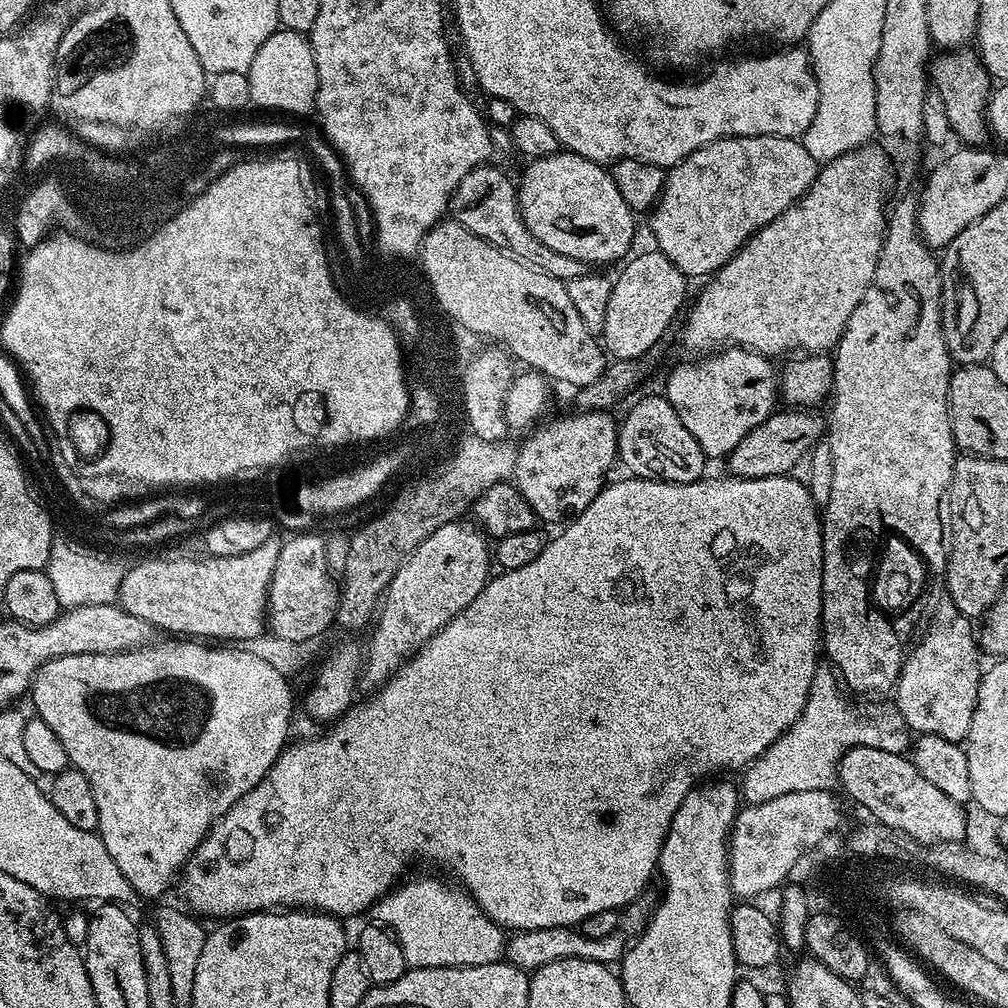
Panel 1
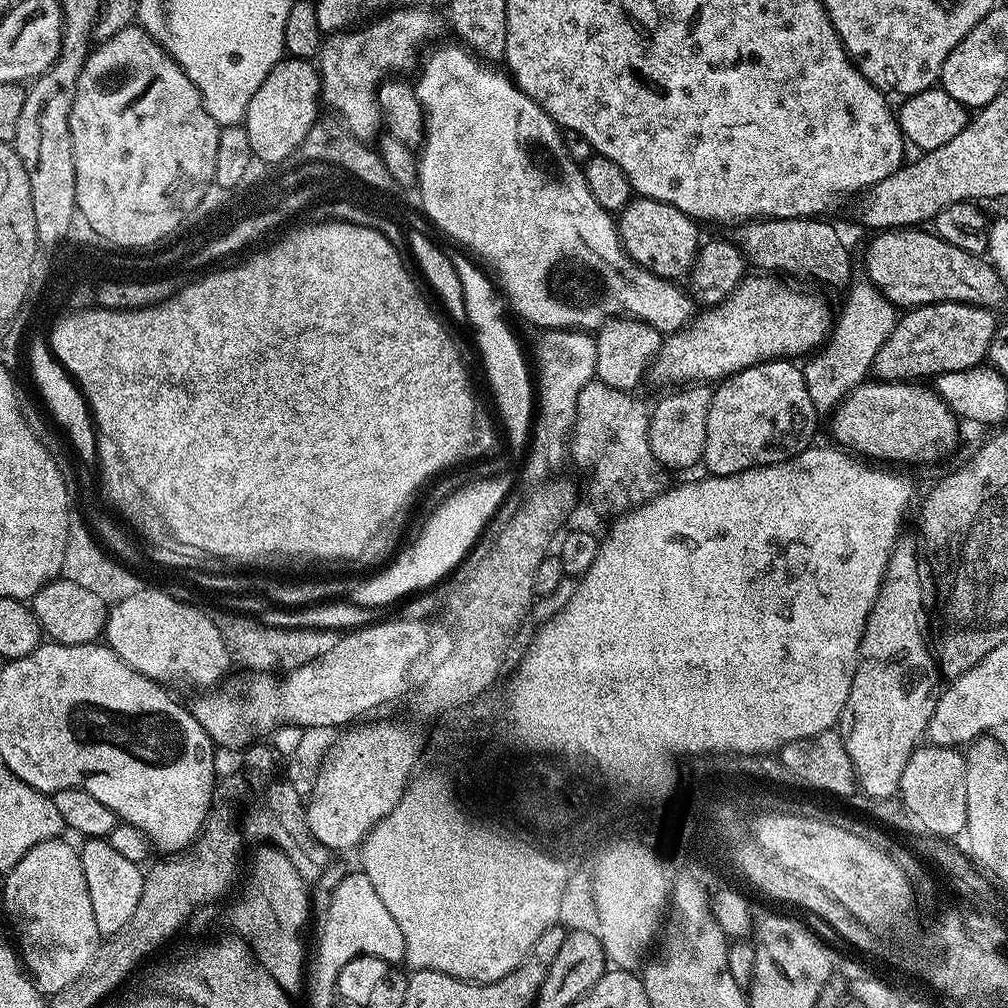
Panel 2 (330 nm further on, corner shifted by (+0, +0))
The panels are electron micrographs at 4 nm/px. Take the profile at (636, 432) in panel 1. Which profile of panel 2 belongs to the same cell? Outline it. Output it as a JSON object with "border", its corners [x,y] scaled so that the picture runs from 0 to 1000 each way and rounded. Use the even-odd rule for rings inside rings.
{"border":[[[690,379],[686,383],[676,384],[668,393],[663,393],[660,397],[655,397],[646,406],[643,415],[643,434],[645,435],[645,446],[649,446],[649,452],[654,461],[660,465],[666,464],[687,464],[693,461],[698,455],[700,446],[700,417],[704,407],[707,386],[701,380]]]}

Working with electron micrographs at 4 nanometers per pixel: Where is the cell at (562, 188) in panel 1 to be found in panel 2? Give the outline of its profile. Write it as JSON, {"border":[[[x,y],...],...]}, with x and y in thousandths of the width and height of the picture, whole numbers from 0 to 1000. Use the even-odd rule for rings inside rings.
{"border":[[[629,196],[613,211],[615,238],[625,256],[642,270],[668,280],[682,275],[696,241],[691,219],[686,218],[677,208],[661,204],[661,200]]]}

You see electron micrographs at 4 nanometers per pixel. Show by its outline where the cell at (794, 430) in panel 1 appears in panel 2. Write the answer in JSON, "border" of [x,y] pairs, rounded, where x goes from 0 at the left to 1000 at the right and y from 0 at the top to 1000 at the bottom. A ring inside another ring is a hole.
{"border":[[[946,300],[916,302],[913,306],[900,307],[900,309],[890,316],[889,322],[887,323],[887,331],[883,331],[883,335],[879,337],[875,343],[875,347],[871,347],[871,351],[865,357],[865,369],[867,370],[868,376],[873,379],[909,379],[914,375],[919,375],[915,373],[928,375],[935,371],[942,371],[946,367],[962,367],[963,365],[975,362],[980,351],[980,344],[990,324],[990,316],[988,317],[988,313],[989,311],[983,306],[972,306],[968,302],[947,302]]]}

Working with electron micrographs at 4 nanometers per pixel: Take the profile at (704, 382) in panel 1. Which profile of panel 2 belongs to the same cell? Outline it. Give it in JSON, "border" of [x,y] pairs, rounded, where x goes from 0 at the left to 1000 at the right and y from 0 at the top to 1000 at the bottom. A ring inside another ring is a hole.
{"border":[[[779,355],[738,365],[709,382],[700,417],[697,463],[702,463],[705,471],[723,472],[760,460],[776,460],[807,443],[810,416],[812,410],[804,399],[793,360]]]}

